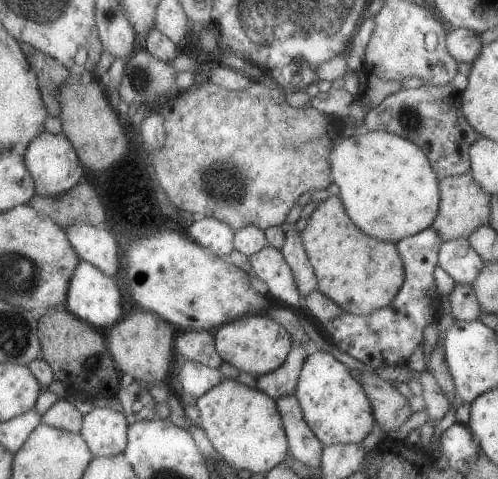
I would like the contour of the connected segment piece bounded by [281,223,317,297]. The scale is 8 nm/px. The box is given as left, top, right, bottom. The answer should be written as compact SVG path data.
M285 224L285 243L281 248L284 260L292 269L294 280L300 294L304 297L317 288L317 276L308 258L301 231L296 225Z

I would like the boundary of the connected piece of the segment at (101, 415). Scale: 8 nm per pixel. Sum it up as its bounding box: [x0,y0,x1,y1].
[80,407,129,457]

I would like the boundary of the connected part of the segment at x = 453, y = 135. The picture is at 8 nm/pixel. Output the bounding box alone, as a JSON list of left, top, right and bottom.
[363,83,480,176]

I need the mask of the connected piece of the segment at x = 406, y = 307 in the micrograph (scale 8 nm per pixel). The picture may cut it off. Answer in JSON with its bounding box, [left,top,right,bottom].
[322,226,443,371]

